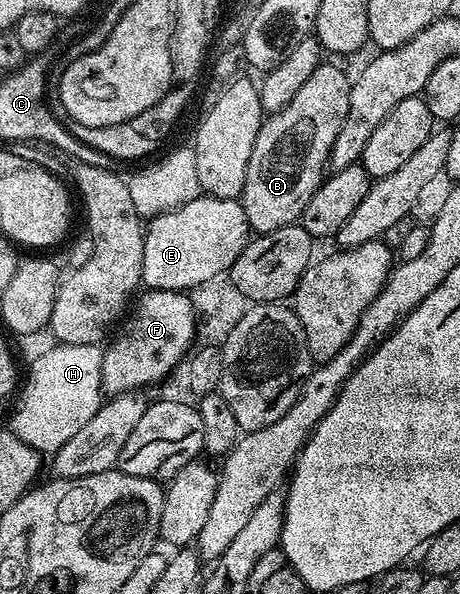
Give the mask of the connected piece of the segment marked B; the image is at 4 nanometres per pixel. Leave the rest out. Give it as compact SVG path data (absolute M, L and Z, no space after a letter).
M323 61L318 64L316 73L312 73L312 77L308 77L308 81L300 85L296 97L292 97L292 101L288 101L284 109L263 118L262 132L256 137L256 145L252 145L252 157L248 157L248 173L244 177L244 189L240 196L244 217L248 217L251 232L263 235L272 229L287 227L288 224L301 220L304 205L312 201L312 193L316 193L322 183L336 133L340 133L344 117L348 117L351 82L351 76L346 76L336 64Z

